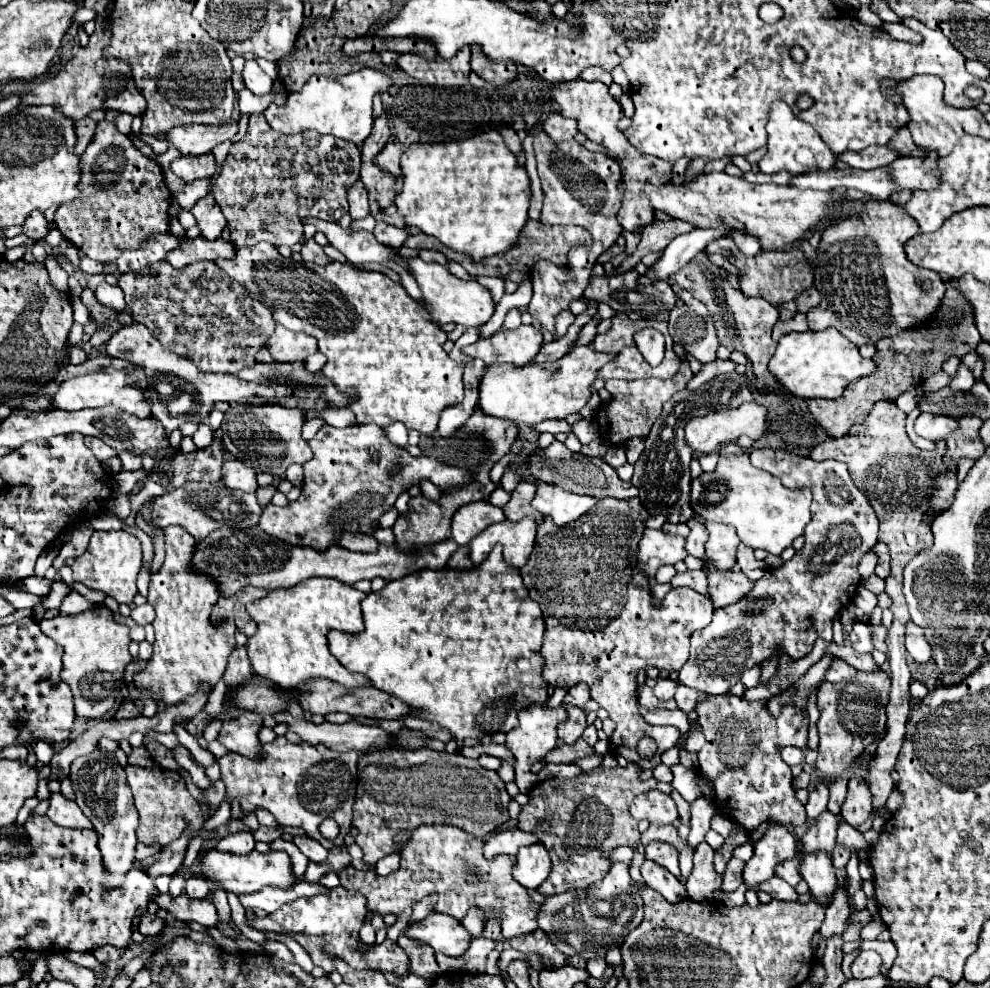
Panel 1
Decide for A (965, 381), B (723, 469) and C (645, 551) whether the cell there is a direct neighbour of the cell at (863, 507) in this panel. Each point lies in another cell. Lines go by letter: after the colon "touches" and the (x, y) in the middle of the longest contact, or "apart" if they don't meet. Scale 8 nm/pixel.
A: apart
B: touches (785, 486)
C: apart

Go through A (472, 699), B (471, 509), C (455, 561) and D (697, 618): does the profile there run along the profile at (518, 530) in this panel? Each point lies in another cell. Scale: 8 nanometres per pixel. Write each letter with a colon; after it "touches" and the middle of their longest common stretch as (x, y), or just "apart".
A: touches (502, 557)
B: touches (484, 529)
C: touches (467, 556)
D: touches (533, 546)

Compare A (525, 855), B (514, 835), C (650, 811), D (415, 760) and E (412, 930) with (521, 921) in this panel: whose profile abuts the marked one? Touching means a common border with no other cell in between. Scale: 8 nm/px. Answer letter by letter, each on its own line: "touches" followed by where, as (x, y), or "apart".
A: touches (514, 877)
B: touches (495, 855)
C: apart
D: touches (450, 825)
E: touches (447, 914)

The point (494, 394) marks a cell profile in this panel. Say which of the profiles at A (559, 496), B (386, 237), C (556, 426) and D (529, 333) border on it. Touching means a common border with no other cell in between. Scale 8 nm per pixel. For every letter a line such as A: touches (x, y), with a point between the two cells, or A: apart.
A: apart
B: apart
C: touches (546, 420)
D: touches (508, 364)

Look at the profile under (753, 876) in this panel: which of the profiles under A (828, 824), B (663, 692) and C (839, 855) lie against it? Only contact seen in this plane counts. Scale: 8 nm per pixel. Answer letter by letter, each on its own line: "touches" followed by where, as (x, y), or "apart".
A: touches (796, 847)
B: apart
C: apart

